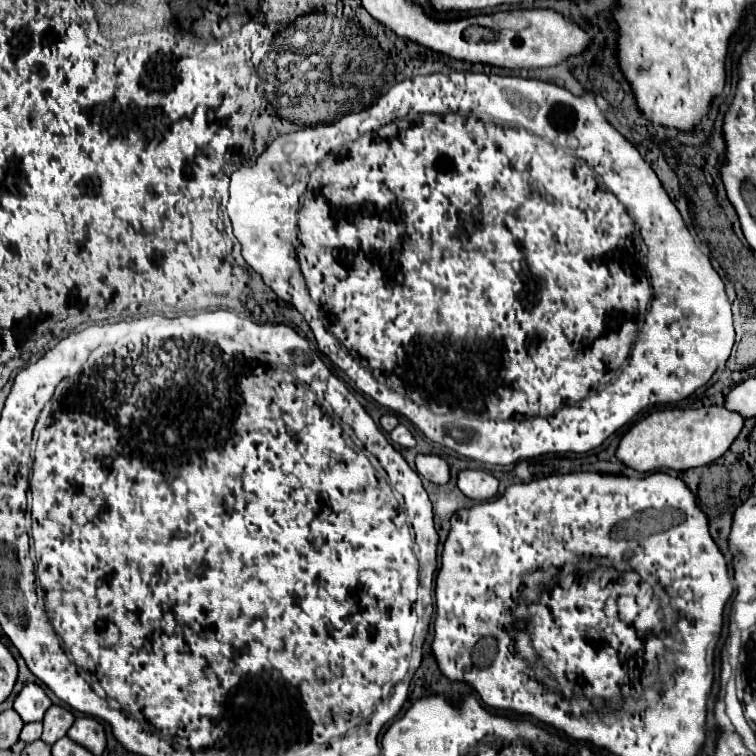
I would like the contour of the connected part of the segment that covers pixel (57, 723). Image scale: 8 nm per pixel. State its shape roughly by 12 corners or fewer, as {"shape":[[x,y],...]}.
{"shape":[[52,705],[42,723],[42,741],[56,743],[74,723],[74,715]]}

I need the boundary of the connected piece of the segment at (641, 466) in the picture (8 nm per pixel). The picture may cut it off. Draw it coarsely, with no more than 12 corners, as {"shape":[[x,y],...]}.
{"shape":[[724,407],[664,409],[620,439],[638,473],[722,457],[744,427]]}

